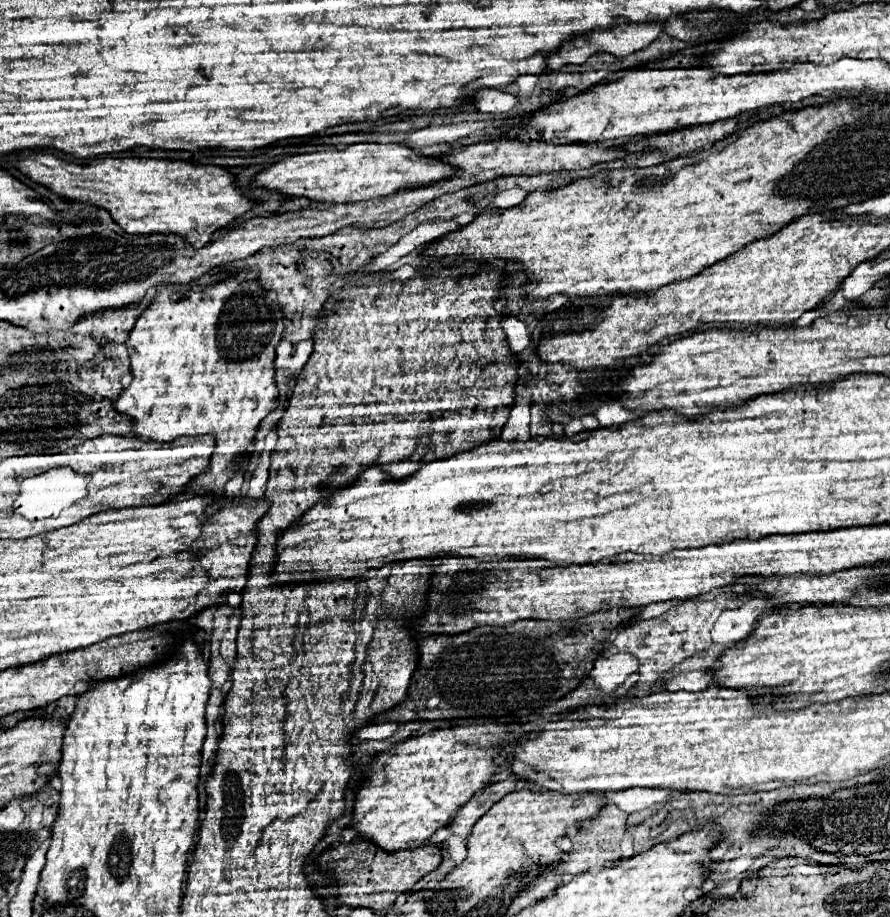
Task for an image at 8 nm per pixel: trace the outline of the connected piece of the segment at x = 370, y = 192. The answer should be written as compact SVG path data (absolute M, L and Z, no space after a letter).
M358 143L346 149L328 149L306 155L284 157L282 161L260 171L252 187L266 187L288 197L306 197L326 203L358 203L374 197L388 197L406 187L422 187L452 175L452 167L434 157L420 157L406 145Z

